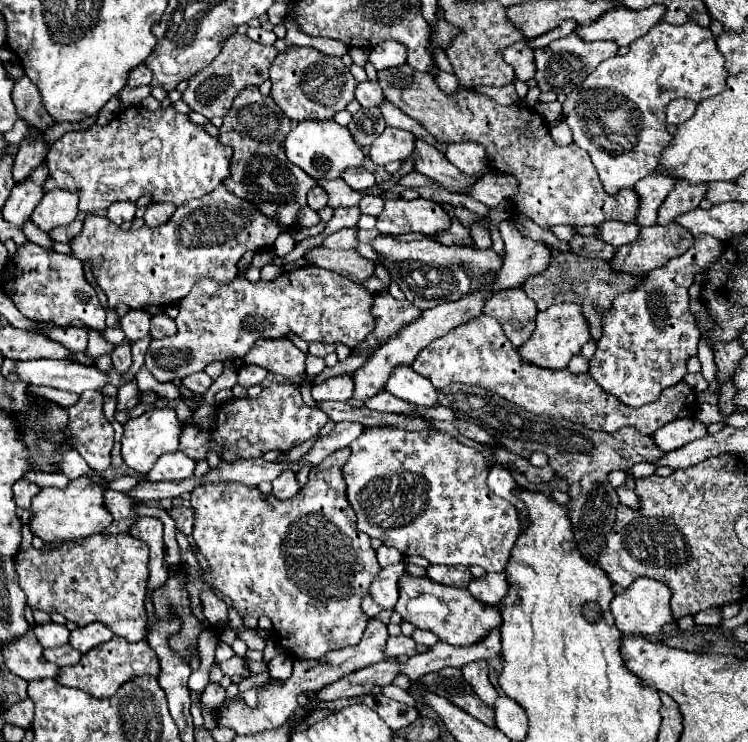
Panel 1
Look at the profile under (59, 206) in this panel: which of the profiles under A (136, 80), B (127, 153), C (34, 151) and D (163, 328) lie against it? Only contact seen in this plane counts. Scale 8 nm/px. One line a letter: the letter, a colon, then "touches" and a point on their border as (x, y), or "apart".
A: apart
B: touches (68, 191)
C: apart
D: apart

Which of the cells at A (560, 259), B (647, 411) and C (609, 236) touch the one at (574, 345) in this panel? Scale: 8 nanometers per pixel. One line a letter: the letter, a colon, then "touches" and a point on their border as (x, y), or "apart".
A: touches (580, 311)
B: touches (537, 365)
C: apart

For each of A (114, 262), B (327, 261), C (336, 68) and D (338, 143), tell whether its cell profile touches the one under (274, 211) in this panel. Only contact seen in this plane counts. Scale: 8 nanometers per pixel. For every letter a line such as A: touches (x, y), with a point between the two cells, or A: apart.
A: touches (255, 206)
B: apart
C: touches (281, 109)
D: touches (290, 160)

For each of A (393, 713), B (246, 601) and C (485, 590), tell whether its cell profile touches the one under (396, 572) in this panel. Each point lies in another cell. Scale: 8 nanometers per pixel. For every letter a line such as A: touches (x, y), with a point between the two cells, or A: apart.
A: apart
B: touches (372, 581)
C: apart

